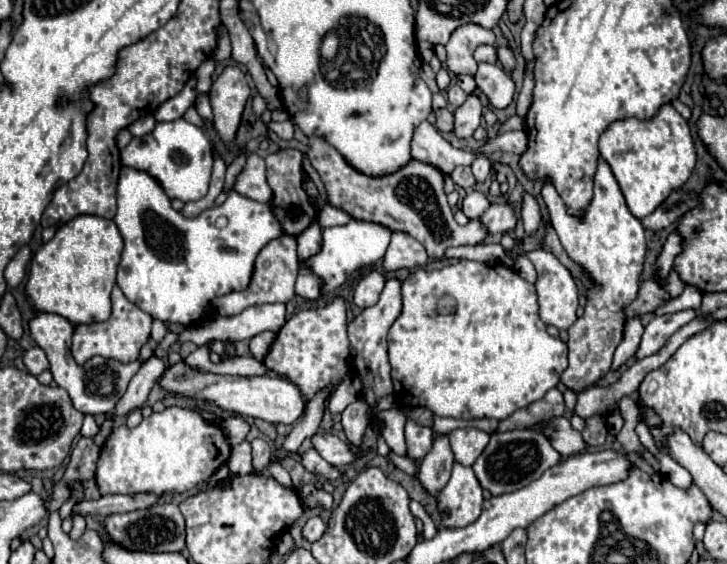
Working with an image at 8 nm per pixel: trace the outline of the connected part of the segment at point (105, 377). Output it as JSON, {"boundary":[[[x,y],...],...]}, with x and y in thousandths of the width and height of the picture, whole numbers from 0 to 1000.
{"boundary":[[[52,551],[41,566],[39,576],[41,576],[44,601],[50,605],[50,612],[55,619],[61,619],[61,626],[69,640],[69,658],[74,665],[74,676],[96,697],[102,722],[116,736],[146,736],[146,732],[151,732],[151,725],[157,725],[157,711],[162,711],[162,704],[168,704],[168,697],[173,693],[173,683],[187,665],[187,658],[195,651],[195,640],[165,644],[165,640],[143,637],[143,633],[127,633],[118,647],[110,651],[99,637],[99,626],[96,626],[96,605],[99,605],[102,580],[94,566],[88,566],[85,559],[77,559],[77,555]]]}

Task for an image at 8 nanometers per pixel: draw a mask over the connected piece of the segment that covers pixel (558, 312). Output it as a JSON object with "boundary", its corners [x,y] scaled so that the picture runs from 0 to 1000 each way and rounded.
{"boundary":[[[735,441],[721,449],[737,473],[737,516],[740,516],[740,544],[743,544],[743,566],[751,576],[762,576],[770,587],[781,583],[792,569],[792,548],[795,548],[795,509],[784,488],[784,480],[754,445],[748,441]]]}

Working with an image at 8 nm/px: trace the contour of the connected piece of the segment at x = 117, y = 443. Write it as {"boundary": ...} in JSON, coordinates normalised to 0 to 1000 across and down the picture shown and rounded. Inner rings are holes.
{"boundary":[[[228,722],[223,732],[209,732],[206,739],[195,743],[195,750],[184,761],[165,754],[151,771],[151,782],[140,793],[132,835],[132,856],[138,878],[190,878],[190,874],[209,874],[209,878],[237,878],[237,874],[256,874],[272,867],[283,856],[316,810],[316,785],[297,746],[283,746],[275,732],[253,722]]]}

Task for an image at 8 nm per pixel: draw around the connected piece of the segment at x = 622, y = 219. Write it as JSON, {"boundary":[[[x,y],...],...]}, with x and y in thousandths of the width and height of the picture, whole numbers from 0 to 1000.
{"boundary":[[[828,282],[817,310],[817,353],[801,392],[779,378],[779,363],[757,321],[748,324],[746,349],[757,371],[757,392],[773,427],[773,438],[781,456],[803,477],[803,488],[812,498],[812,509],[806,512],[803,559],[781,583],[781,651],[770,665],[770,676],[781,690],[798,697],[831,672],[842,651],[845,622],[858,601],[858,548],[878,527],[880,484],[889,459],[889,420],[883,395],[864,374],[853,328]]]}

